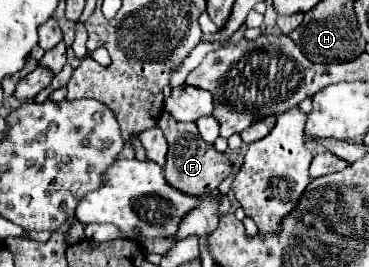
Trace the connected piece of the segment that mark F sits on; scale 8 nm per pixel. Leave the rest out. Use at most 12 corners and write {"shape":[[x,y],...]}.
{"shape":[[161,116],[165,178],[199,196],[231,174],[227,152],[195,122]]}

